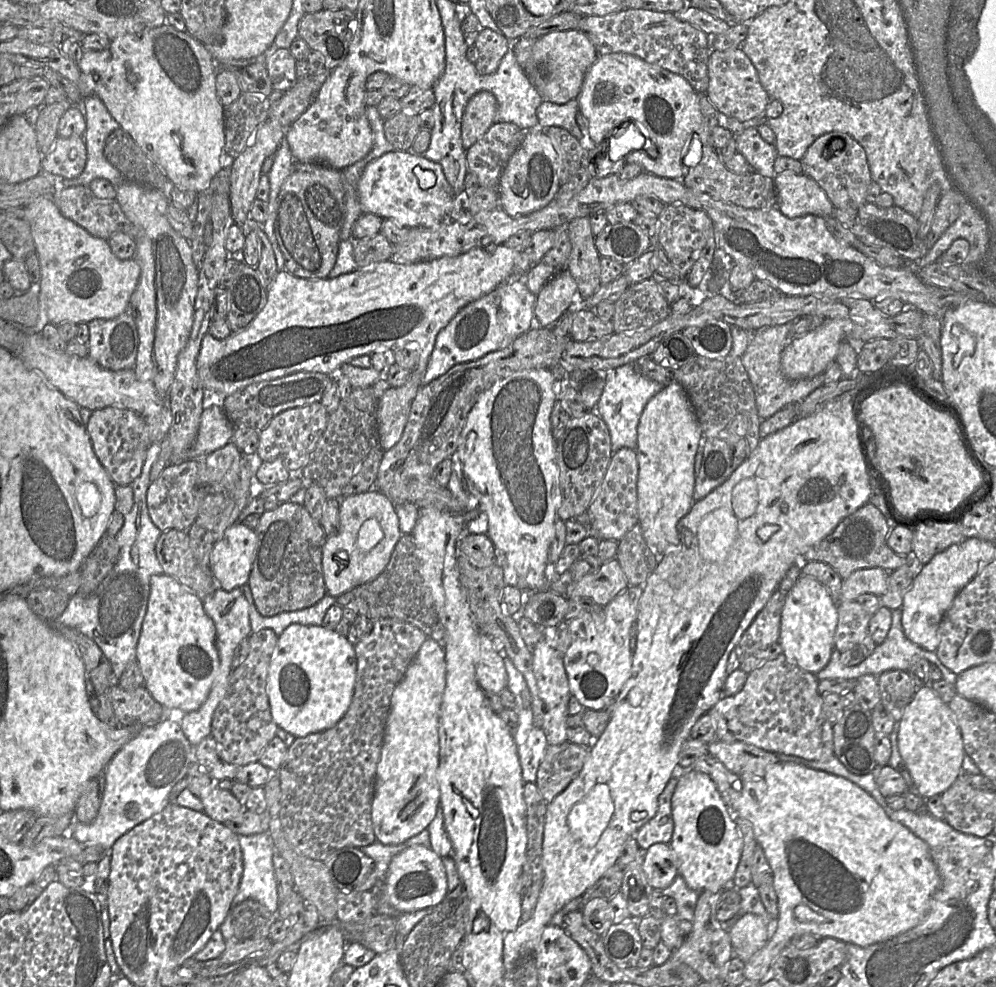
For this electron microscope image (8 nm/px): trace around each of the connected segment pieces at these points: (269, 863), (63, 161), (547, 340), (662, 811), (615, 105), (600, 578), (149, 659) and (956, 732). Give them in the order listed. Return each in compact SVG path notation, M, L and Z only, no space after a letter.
M269 832L254 835L238 835L243 854L243 874L237 894L235 895L220 930L226 941L236 940L233 932L233 911L243 900L253 898L262 903L270 912L276 913L279 906L277 881L273 866L274 843Z
M58 136L53 147L43 156L42 172L61 176L66 179L78 177L84 170L87 150L81 136Z
M532 327L505 348L490 352L477 360L456 364L431 383L422 385L411 404L409 417L400 440L392 448L383 452L373 488L382 492L393 504L409 503L401 500L403 486L415 477L433 477L439 463L444 459L450 459L458 447L467 416L478 398L496 382L515 372L537 368L550 369L557 365L570 341L572 341L571 337L557 336L549 327Z
M680 766L674 768L672 776L658 796L656 814L635 833L635 839L640 849L646 850L655 843L670 843L674 829L671 799L678 778L686 770L692 770L692 768L681 768Z
M632 54L599 55L585 74L577 100L596 145L605 144L616 129L624 140L625 133L628 137L625 125L634 124L646 140L642 148L624 156L625 162L640 165L644 172L680 181L688 173L684 156L703 123L703 115L700 94L683 76Z
M616 558L601 563L600 567L580 579L572 580L565 588L565 596L588 597L605 606L629 586Z
M166 573L150 578L150 594L141 633L136 646L136 661L145 681L145 687L166 711L197 710L207 699L220 669L217 632L213 620L207 615L203 601L188 587Z
M930 686L918 688L906 707L899 722L898 748L917 792L924 799L943 794L961 774L965 751L960 728L948 703Z

